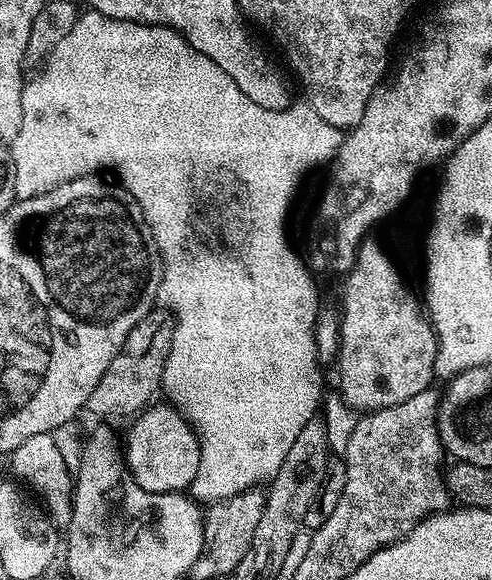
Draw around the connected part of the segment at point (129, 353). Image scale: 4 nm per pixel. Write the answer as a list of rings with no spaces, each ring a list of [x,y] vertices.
[[[152,309],[144,319],[137,321],[137,325],[133,325],[129,337],[125,337],[125,345],[119,350],[117,357],[113,357],[113,361],[109,365],[109,369],[105,369],[101,381],[97,381],[97,389],[93,389],[93,393],[89,393],[86,410],[92,411],[95,415],[127,415],[126,417],[134,417],[140,411],[146,411],[152,405],[154,395],[160,394],[165,361],[169,357],[169,349],[173,345],[174,332],[175,317],[166,309]]]

